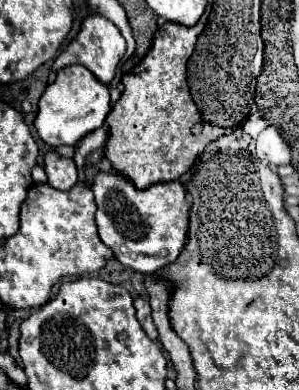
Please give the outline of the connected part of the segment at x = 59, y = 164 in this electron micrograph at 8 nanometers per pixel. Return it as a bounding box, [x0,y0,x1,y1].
[45,151,77,191]

